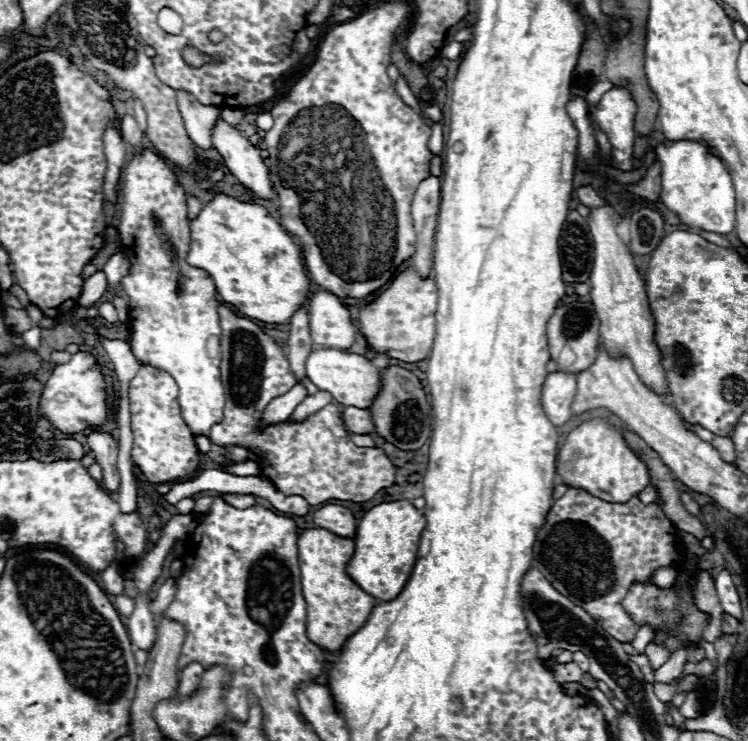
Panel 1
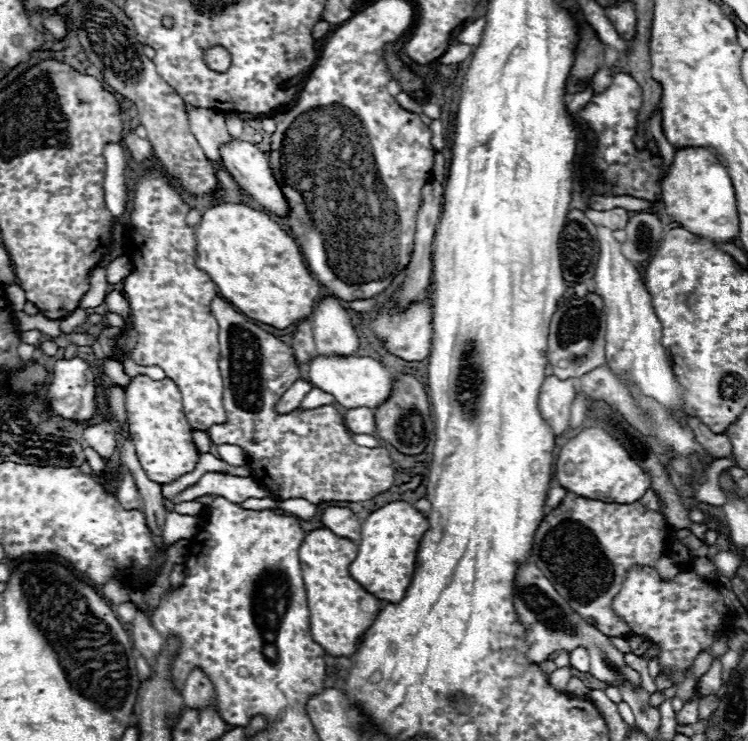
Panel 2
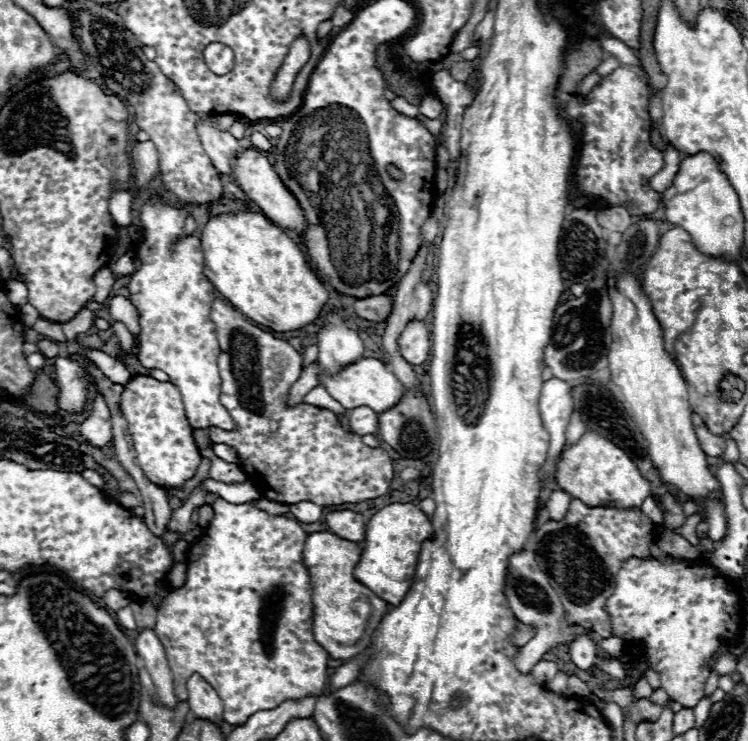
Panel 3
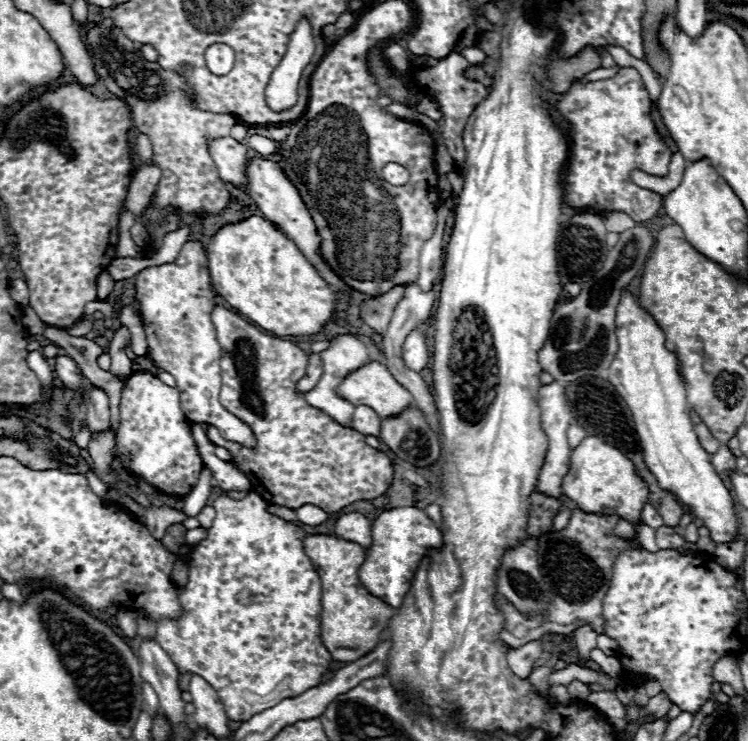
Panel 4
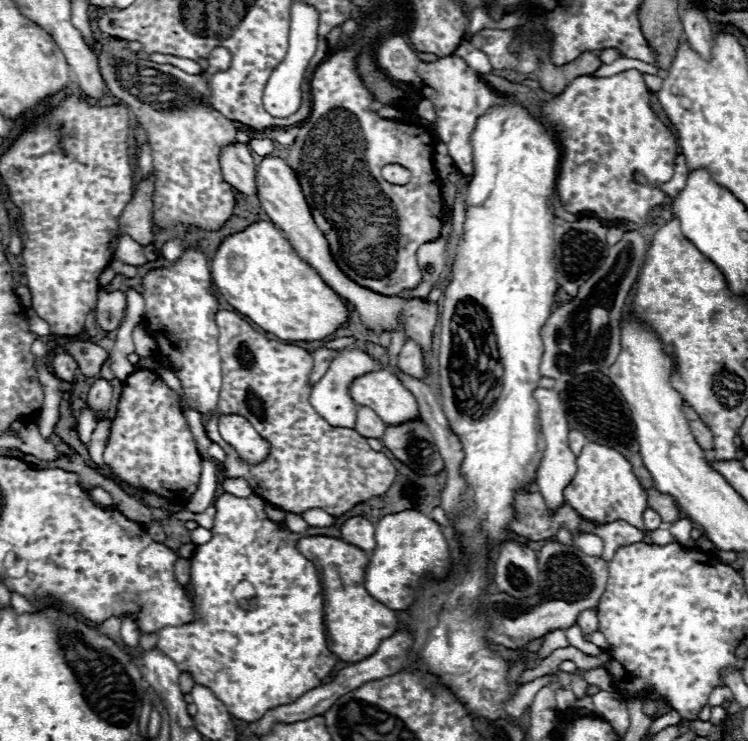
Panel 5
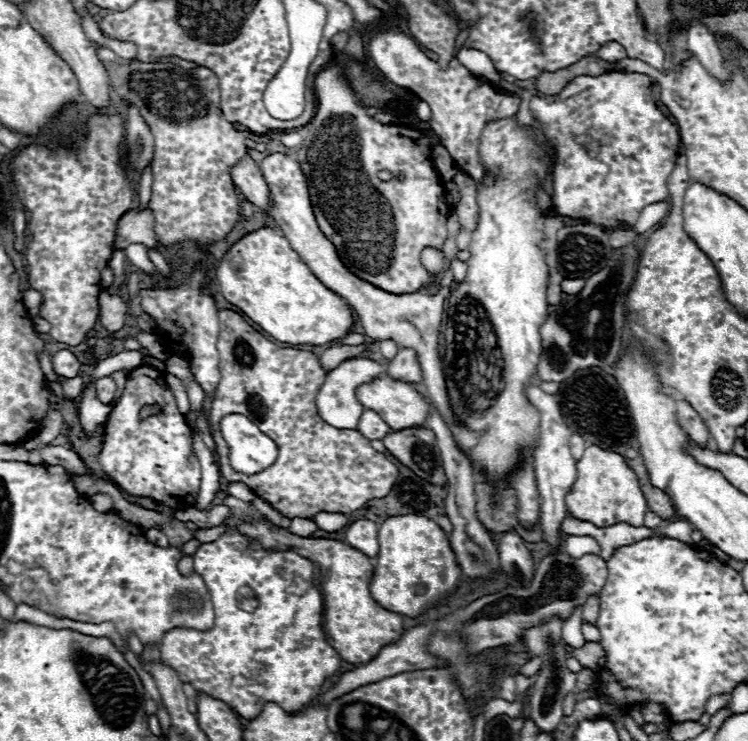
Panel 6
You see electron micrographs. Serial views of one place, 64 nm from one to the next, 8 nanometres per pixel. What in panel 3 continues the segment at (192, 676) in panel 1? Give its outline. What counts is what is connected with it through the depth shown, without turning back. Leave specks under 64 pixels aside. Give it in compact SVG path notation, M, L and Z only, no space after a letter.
M192 674L188 678L188 706L198 718L208 718L214 722L222 722L222 700L216 690L200 676Z

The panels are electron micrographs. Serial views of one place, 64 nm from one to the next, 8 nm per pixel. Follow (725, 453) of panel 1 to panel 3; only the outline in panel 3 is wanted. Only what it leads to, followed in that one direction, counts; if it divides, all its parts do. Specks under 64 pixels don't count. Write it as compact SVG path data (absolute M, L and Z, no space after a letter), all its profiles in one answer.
M692 414L692 422L694 422L694 430L696 430L696 438L702 446L702 450L706 452L706 456L712 456L712 458L718 458L724 454L726 450L726 438L724 436L716 436L712 434L700 420L700 416Z

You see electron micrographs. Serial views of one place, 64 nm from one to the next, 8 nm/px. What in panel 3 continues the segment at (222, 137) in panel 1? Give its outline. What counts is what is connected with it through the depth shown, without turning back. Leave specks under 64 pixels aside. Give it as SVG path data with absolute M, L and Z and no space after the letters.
M244 148L240 154L236 154L232 160L232 172L234 172L236 184L248 194L250 200L254 200L262 208L266 218L294 232L302 232L306 228L306 220L302 216L302 210L298 208L298 202L294 200L294 196L290 196L290 192L286 192L286 186L274 172L272 164L256 148Z

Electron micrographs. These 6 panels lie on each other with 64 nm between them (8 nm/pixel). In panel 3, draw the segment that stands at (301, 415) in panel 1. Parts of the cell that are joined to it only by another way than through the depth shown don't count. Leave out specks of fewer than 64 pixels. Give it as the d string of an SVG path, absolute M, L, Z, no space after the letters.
M318 386L314 390L310 390L306 396L304 396L304 404L310 404L310 406L316 406L316 408L328 408L332 412L336 412L338 416L340 414L346 414L346 408L342 408L342 404L338 400L334 400L326 388Z

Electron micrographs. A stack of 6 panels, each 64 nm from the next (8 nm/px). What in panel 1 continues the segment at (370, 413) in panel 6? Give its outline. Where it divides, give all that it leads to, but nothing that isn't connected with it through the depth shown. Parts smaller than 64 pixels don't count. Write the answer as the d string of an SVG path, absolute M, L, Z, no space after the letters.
M346 406L342 410L342 420L346 424L346 428L352 434L370 434L374 432L374 422L372 422L372 414L368 408L356 408L356 406Z

